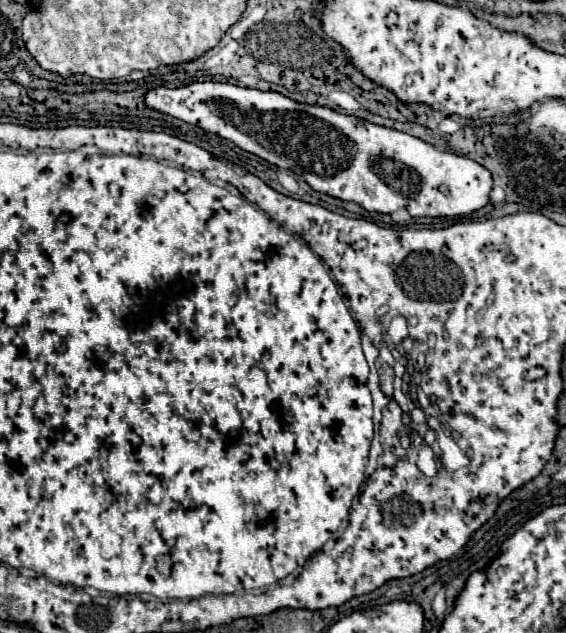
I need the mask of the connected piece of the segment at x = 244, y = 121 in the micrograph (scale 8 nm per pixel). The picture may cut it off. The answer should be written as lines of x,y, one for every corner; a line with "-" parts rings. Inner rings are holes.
192,82
182,88
156,88
146,94
146,106
180,118
188,124
196,124
206,132
218,134
234,142
238,148
260,156
262,160
276,164
278,168
292,170
302,176
316,192
324,192
328,196
350,200
366,208
368,212
392,214
400,208
408,210
410,216
430,216
430,218
454,218
468,216
480,208
484,208
490,200
492,190
492,174
480,166
478,162
446,154
436,150
432,144
414,138
406,132
398,132
392,128
376,126
356,116
346,116
336,110
324,106
308,106
298,104
278,92
260,92
252,88
238,88
228,82

